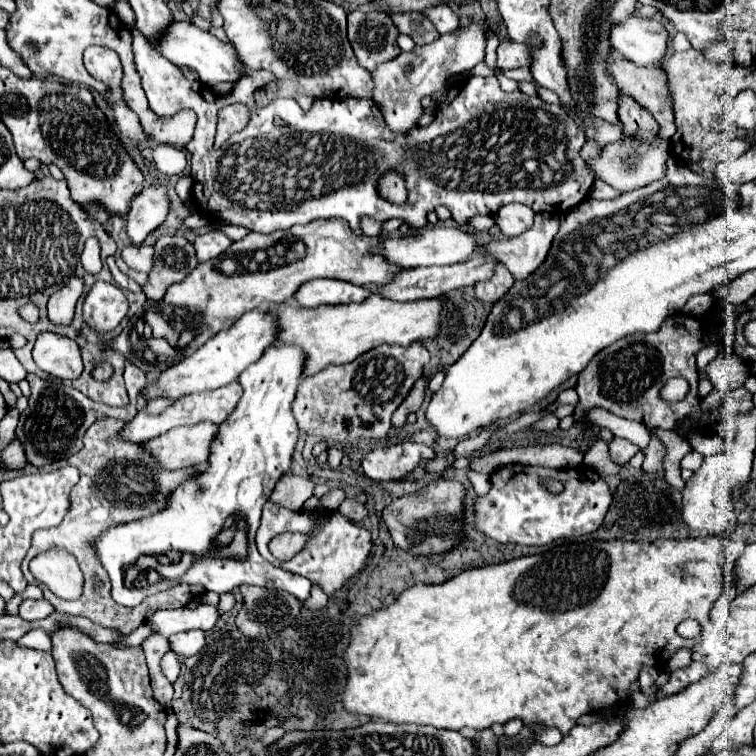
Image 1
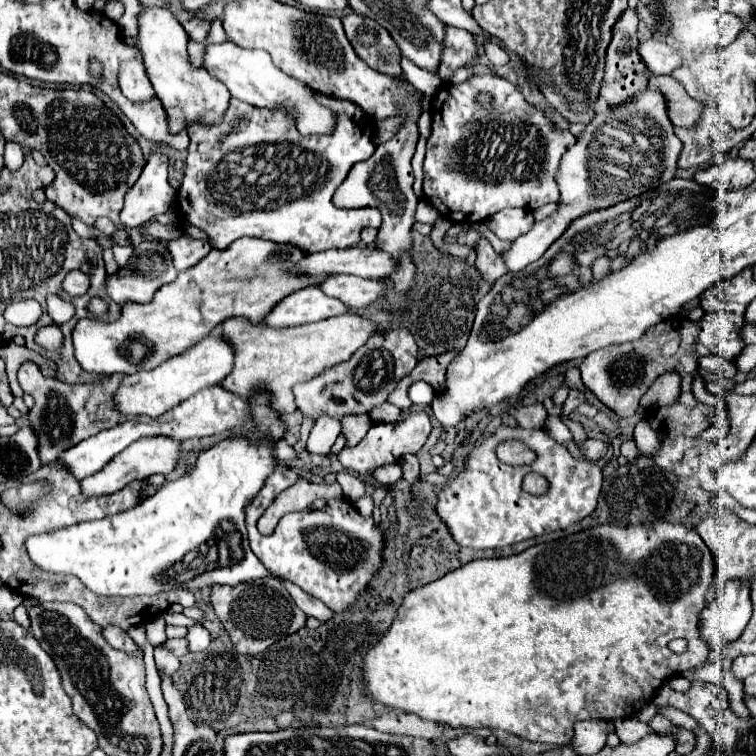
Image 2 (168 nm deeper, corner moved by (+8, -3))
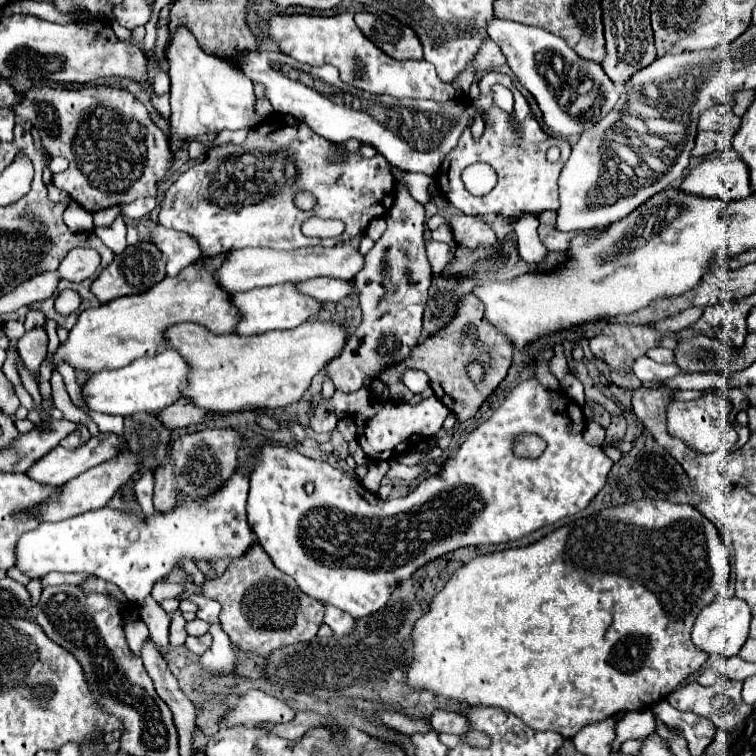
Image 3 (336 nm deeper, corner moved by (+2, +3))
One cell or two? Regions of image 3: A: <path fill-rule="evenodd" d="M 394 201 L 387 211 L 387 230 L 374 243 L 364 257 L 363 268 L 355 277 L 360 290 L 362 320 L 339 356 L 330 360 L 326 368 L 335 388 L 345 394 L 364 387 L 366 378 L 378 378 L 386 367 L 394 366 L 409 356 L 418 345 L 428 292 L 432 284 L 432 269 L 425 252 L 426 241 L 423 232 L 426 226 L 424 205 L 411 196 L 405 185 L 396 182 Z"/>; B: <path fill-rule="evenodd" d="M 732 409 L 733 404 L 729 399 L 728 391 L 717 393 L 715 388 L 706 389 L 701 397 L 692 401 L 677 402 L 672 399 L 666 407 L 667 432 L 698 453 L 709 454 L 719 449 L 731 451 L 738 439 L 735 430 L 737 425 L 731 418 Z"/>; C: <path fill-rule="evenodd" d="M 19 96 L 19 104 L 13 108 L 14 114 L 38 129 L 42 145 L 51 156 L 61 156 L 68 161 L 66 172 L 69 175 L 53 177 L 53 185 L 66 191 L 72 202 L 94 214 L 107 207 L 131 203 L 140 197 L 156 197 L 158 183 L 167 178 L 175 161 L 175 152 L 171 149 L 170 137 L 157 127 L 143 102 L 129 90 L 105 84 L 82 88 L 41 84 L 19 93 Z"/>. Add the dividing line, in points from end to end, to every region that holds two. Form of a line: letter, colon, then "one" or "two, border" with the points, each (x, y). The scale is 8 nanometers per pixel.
A: one
B: one
C: one

